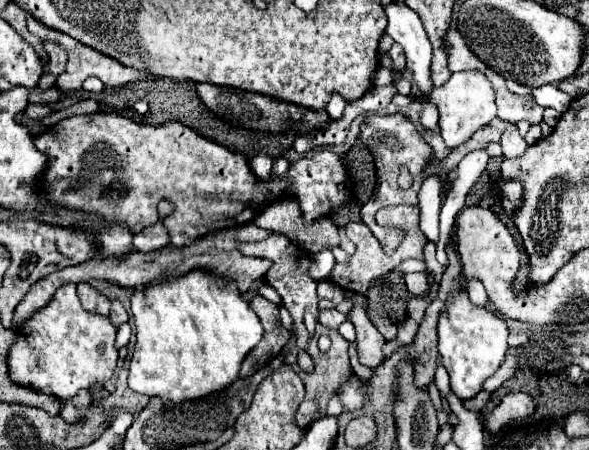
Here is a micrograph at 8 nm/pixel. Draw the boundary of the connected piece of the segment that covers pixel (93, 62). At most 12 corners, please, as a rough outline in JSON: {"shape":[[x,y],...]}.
{"shape":[[27,17],[27,29],[41,41],[67,51],[57,89],[81,89],[89,77],[109,87],[151,79],[73,37]]}

